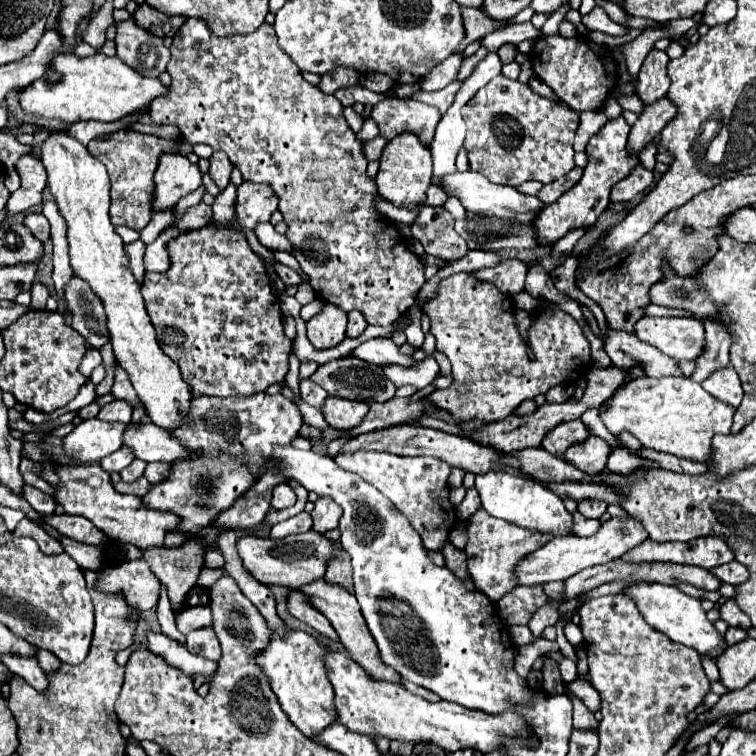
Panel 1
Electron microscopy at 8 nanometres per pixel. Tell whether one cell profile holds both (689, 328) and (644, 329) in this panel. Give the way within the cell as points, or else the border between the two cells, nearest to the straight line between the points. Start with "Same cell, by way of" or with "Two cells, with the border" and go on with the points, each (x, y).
Same cell, by way of (651, 328)

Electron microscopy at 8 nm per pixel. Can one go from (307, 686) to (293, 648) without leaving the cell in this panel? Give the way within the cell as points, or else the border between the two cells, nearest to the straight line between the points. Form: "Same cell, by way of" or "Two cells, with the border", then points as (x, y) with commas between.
Same cell, by way of (297, 668)

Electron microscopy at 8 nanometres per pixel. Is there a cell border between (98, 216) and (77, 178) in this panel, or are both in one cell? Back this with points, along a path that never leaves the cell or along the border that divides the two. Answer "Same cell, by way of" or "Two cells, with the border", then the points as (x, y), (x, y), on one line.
Same cell, by way of (94, 196)

